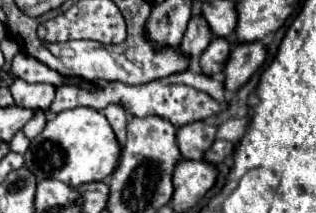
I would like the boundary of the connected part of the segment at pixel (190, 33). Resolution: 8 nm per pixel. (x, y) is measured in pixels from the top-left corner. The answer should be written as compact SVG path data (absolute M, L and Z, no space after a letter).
M193 17L189 21L189 27L185 31L185 37L181 41L181 49L183 53L187 53L189 57L197 59L201 57L201 53L207 49L207 45L211 43L213 39L213 31L211 27L207 25L205 17Z

